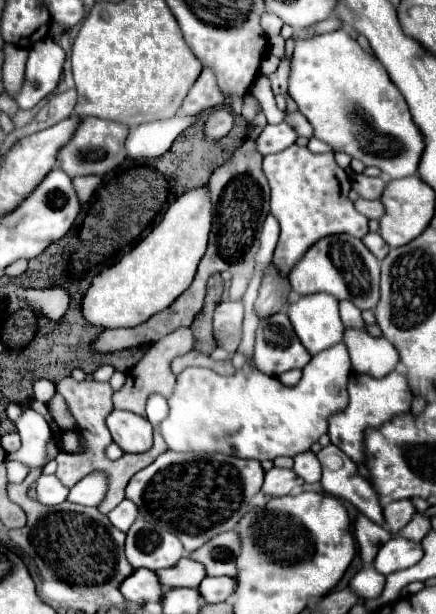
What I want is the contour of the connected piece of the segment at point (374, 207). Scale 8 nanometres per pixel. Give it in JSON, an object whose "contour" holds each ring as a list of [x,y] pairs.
{"contour":[[[359,198],[355,202],[355,206],[357,206],[357,210],[361,214],[365,214],[367,218],[373,218],[373,220],[379,220],[385,214],[385,206],[379,200],[363,200],[363,198]]]}

